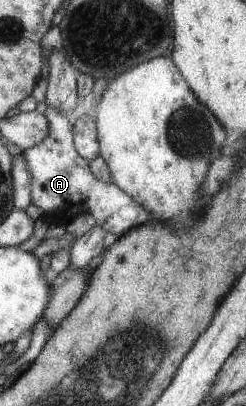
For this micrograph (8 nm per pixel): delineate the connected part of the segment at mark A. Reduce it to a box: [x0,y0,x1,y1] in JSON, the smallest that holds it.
[21,103,151,237]

